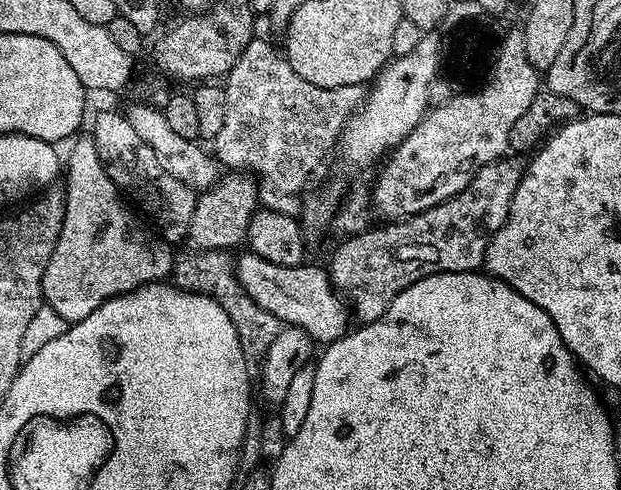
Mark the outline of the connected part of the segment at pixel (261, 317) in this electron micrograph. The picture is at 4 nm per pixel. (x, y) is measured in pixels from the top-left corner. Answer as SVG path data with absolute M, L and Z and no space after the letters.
M188 249L188 252L180 251L174 258L174 282L181 290L196 294L210 294L216 301L222 304L231 318L238 332L239 342L244 345L244 353L249 359L263 359L264 354L274 344L274 336L283 330L284 324L280 318L271 316L262 309L259 304L245 291L240 282L235 263L228 258L227 251Z

